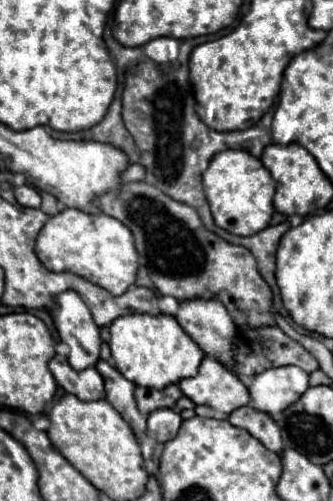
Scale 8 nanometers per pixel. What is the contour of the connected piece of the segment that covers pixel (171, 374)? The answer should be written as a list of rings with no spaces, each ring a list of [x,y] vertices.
[[[122,315],[110,325],[110,351],[114,367],[138,387],[164,389],[180,379],[194,377],[206,357],[198,343],[178,325],[172,315]]]

